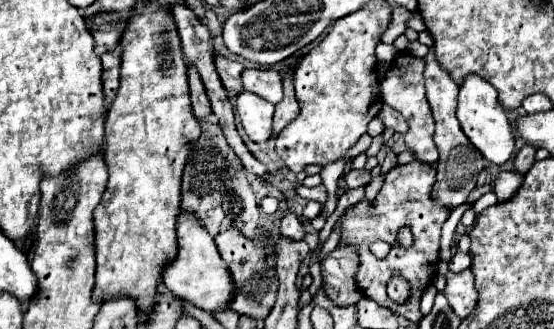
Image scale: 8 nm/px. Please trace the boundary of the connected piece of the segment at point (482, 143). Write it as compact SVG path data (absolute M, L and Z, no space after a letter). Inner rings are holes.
M468 75L460 87L458 95L458 121L464 131L464 135L470 139L470 143L482 153L484 159L488 159L494 165L504 165L512 153L514 153L514 131L506 117L506 109L498 101L498 93L492 85L488 85L478 75Z

